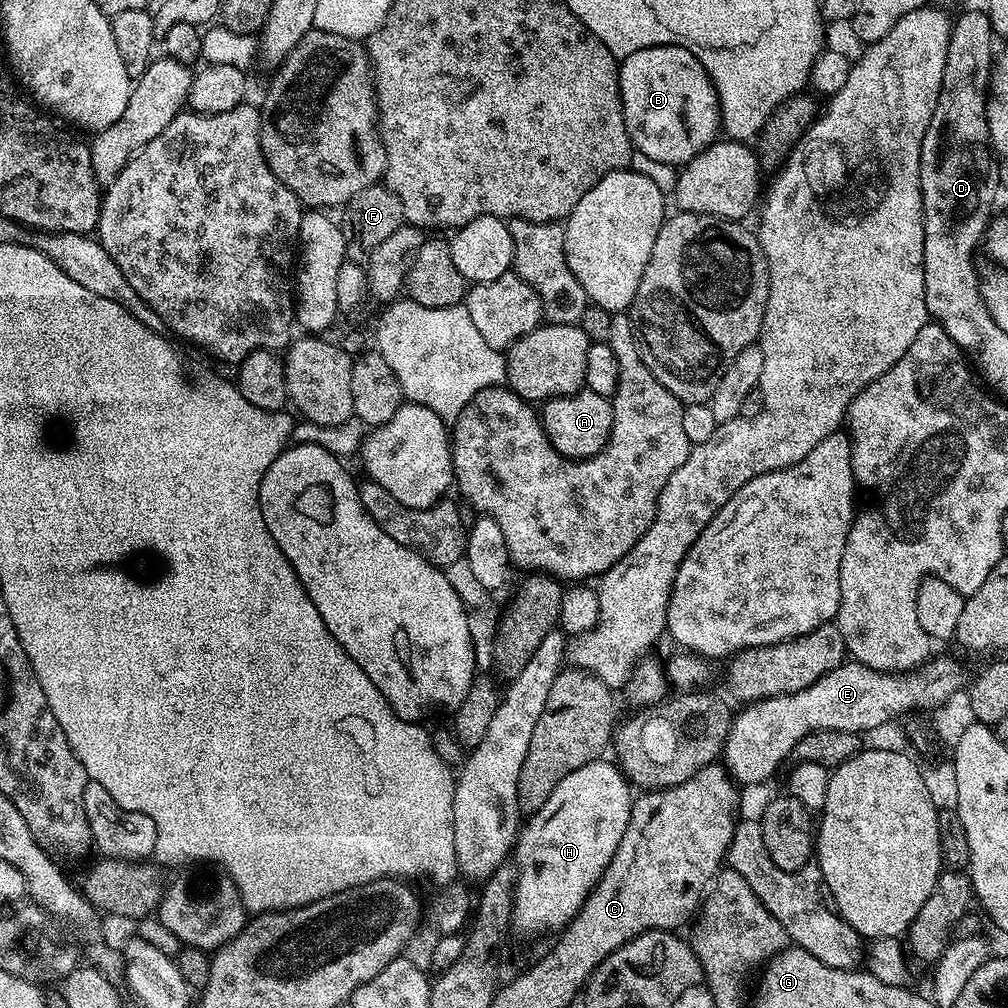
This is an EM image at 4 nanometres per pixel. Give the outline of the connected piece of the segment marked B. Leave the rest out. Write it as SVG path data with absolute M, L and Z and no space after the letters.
M663 44L623 57L619 65L624 121L636 152L669 166L683 166L702 150L716 143L722 132L720 96L716 93L716 85L704 69L703 59L697 53L680 44Z

